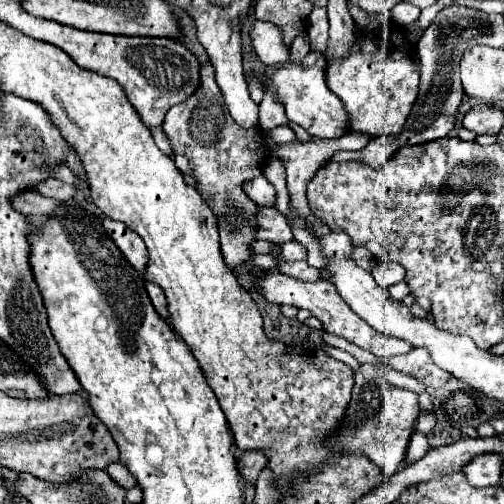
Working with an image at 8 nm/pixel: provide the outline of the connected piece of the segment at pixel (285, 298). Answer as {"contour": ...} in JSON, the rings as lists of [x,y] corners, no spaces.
{"contour":[[[268,269],[262,275],[262,281],[258,281],[258,291],[262,293],[262,297],[268,303],[276,303],[276,305],[294,305],[298,309],[308,309],[316,319],[320,319],[320,323],[324,325],[324,331],[334,333],[338,337],[344,337],[352,343],[356,343],[358,347],[374,353],[376,357],[380,357],[384,363],[388,363],[390,357],[394,355],[402,355],[408,353],[412,349],[410,343],[396,339],[396,337],[386,337],[384,333],[378,333],[376,329],[372,329],[366,321],[362,321],[348,305],[346,301],[338,295],[338,291],[334,289],[334,285],[330,285],[330,281],[318,279],[314,283],[304,283],[298,279],[292,279],[288,275],[282,275],[278,269]]]}

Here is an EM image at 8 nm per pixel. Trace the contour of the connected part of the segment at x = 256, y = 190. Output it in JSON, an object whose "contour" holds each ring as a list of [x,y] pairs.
{"contour":[[[258,175],[258,177],[250,179],[250,181],[246,181],[244,193],[246,193],[256,205],[268,205],[268,207],[272,207],[274,201],[276,201],[274,185],[272,185],[264,175]]]}

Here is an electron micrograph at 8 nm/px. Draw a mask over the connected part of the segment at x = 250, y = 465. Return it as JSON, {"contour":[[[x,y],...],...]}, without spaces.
{"contour":[[[246,451],[238,457],[238,471],[240,471],[240,477],[254,485],[254,481],[258,481],[258,473],[266,467],[266,457],[258,451]]]}

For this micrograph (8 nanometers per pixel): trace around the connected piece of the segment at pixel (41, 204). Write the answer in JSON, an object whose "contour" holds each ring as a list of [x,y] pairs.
{"contour":[[[22,191],[16,197],[10,199],[12,207],[22,215],[50,215],[54,213],[54,207],[58,207],[58,201],[40,197],[32,191]]]}

